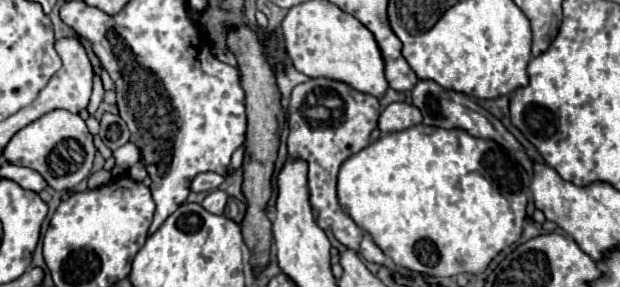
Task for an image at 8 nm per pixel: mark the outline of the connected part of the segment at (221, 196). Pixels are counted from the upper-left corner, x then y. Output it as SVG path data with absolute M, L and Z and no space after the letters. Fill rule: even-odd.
M211 191L201 205L213 215L223 215L225 207L227 207L227 193L225 191Z

